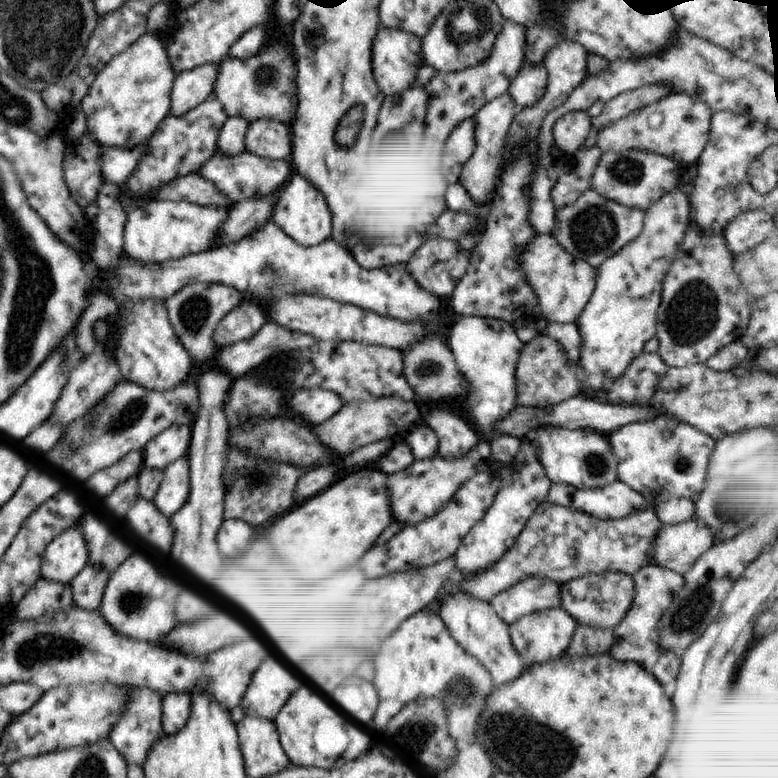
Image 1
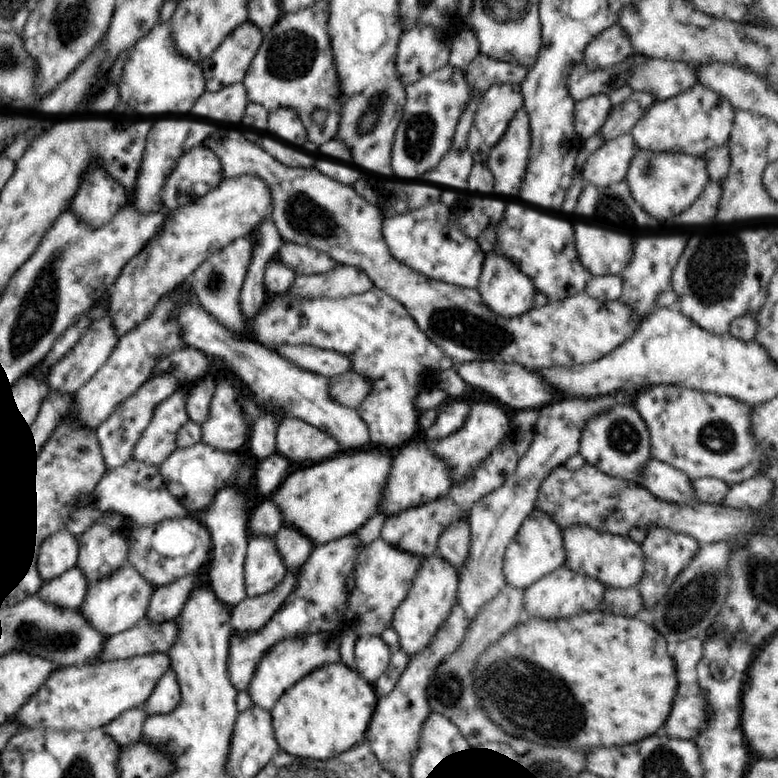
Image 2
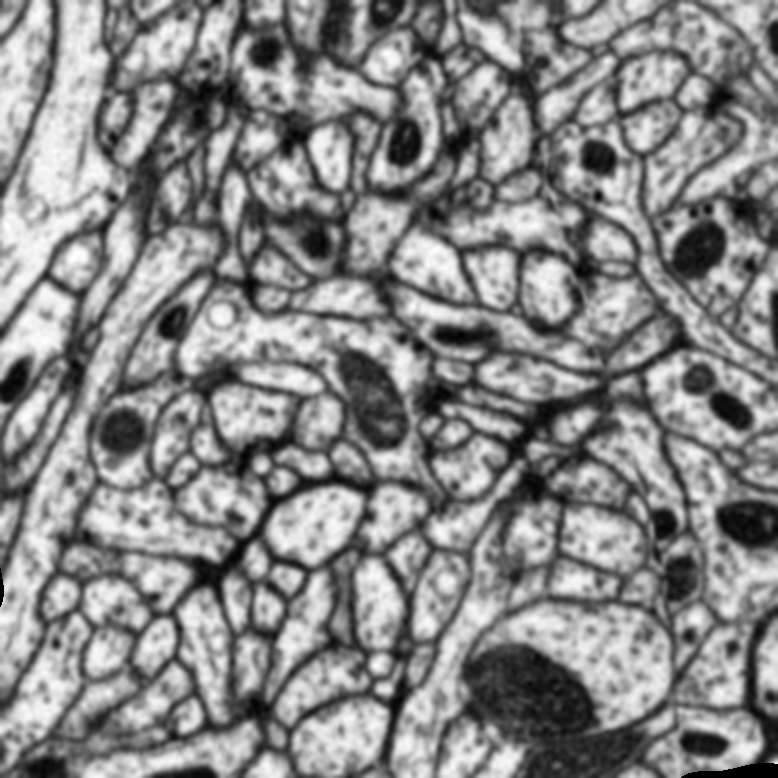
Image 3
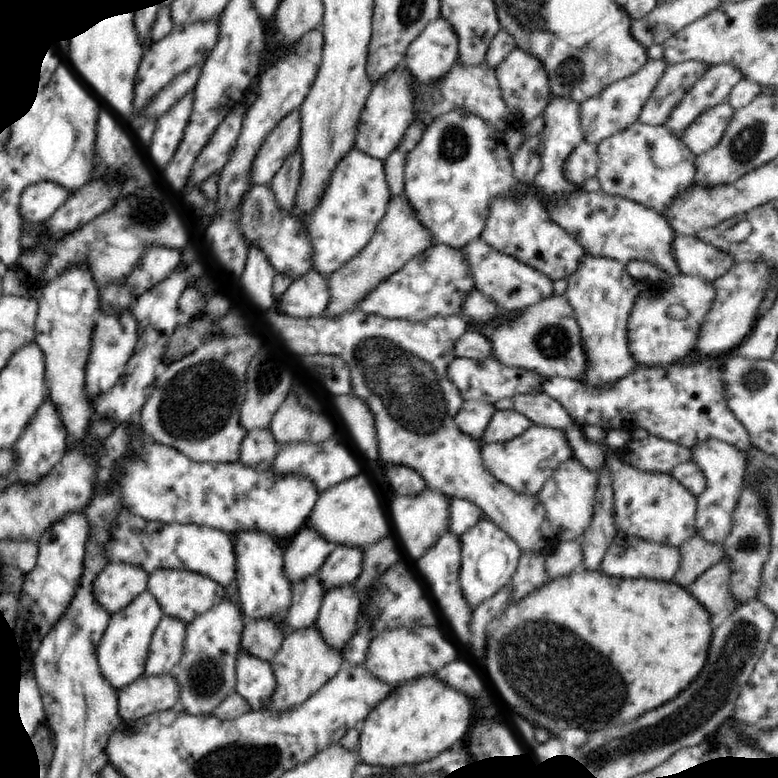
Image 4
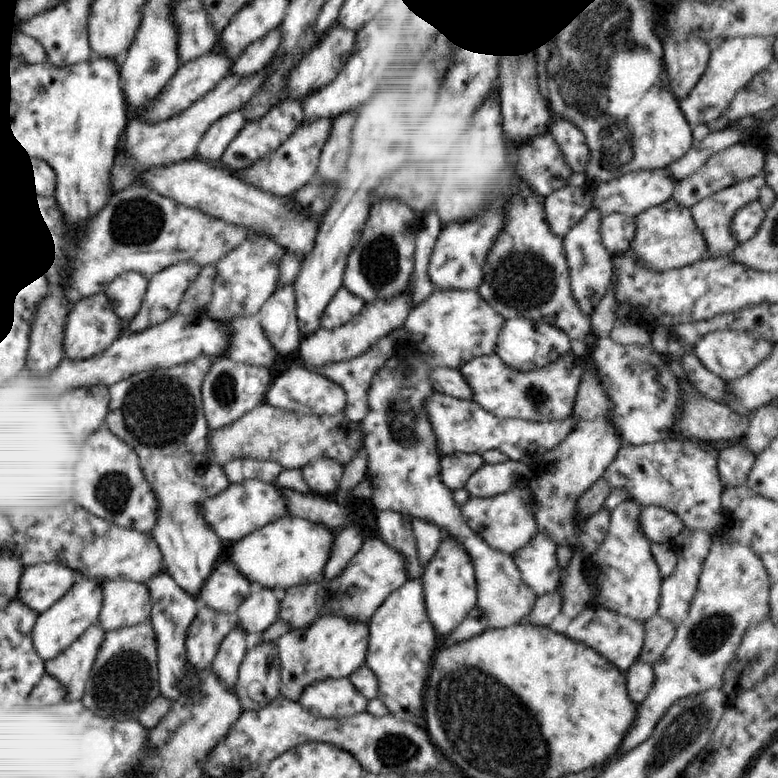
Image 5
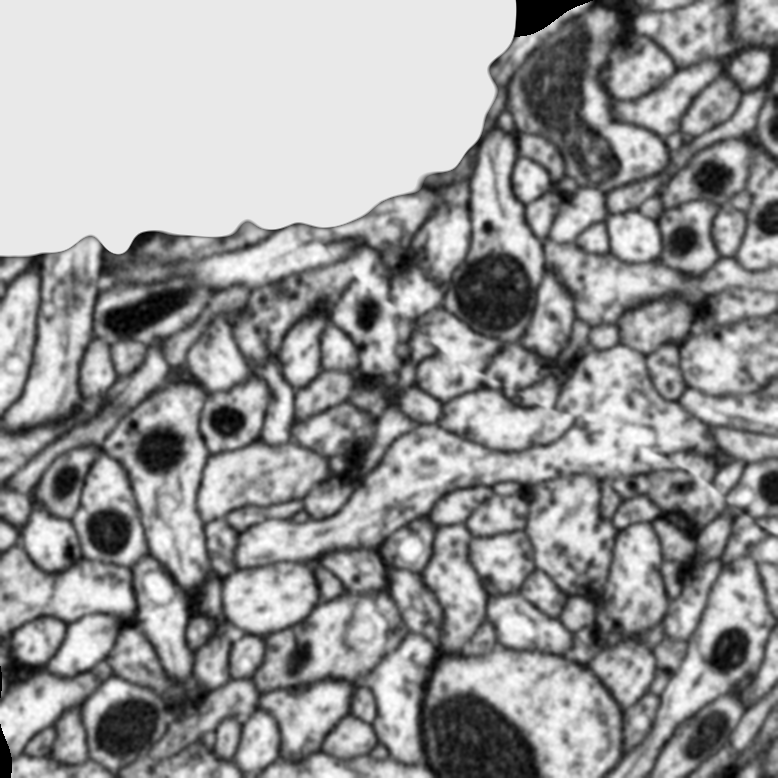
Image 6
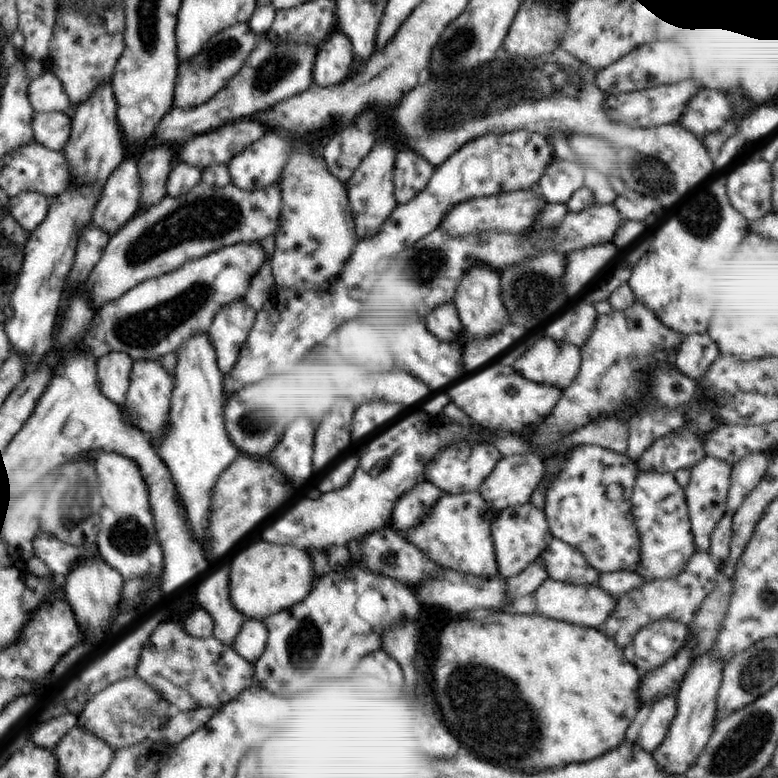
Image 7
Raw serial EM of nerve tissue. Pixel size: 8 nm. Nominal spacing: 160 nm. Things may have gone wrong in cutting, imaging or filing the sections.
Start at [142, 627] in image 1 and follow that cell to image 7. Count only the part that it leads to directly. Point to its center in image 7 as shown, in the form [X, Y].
[82, 757]

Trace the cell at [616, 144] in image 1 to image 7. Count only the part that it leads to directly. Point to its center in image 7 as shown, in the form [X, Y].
[697, 233]

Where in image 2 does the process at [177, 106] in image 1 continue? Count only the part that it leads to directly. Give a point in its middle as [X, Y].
[228, 65]

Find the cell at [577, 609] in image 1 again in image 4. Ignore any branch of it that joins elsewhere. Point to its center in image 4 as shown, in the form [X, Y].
[651, 504]

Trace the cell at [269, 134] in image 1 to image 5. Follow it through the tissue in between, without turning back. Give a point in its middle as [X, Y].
[287, 169]

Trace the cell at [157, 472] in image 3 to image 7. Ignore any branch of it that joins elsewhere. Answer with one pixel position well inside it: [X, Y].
[255, 419]

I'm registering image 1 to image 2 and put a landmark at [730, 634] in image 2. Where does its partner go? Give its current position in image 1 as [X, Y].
[713, 665]

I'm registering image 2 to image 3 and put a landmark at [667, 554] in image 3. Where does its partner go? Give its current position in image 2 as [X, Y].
[664, 592]

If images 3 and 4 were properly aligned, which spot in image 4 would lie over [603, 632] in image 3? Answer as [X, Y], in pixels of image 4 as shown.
[651, 613]

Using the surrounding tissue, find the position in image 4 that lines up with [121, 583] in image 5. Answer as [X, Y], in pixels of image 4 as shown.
[185, 583]

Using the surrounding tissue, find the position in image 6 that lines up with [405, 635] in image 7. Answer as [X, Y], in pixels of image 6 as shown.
[384, 663]

